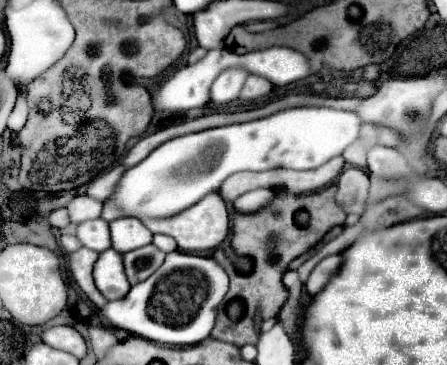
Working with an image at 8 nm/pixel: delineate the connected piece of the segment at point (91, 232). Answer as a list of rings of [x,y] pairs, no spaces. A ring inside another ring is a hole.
[[[102,218],[78,224],[76,236],[82,242],[82,246],[86,246],[90,250],[96,250],[96,252],[104,252],[104,250],[108,250],[112,246],[108,222],[104,222]]]

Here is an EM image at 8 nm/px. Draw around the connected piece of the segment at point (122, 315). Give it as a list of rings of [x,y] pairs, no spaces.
[[[168,252],[164,264],[144,282],[114,302],[106,302],[100,314],[114,328],[128,330],[152,342],[170,346],[192,346],[206,340],[214,328],[216,308],[228,292],[228,274],[208,256]]]

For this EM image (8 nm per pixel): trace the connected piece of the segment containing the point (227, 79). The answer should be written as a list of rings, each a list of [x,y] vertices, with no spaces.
[[[232,68],[232,70],[226,70],[222,72],[212,88],[210,88],[210,100],[214,104],[226,104],[226,102],[232,102],[238,98],[240,94],[240,86],[242,86],[242,78],[244,78],[244,70],[238,70],[238,68]]]

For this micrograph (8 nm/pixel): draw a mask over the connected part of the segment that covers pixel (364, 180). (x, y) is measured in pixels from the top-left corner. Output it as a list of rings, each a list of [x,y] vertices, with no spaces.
[[[346,168],[338,178],[336,202],[344,212],[362,214],[368,196],[368,174],[360,168]]]

